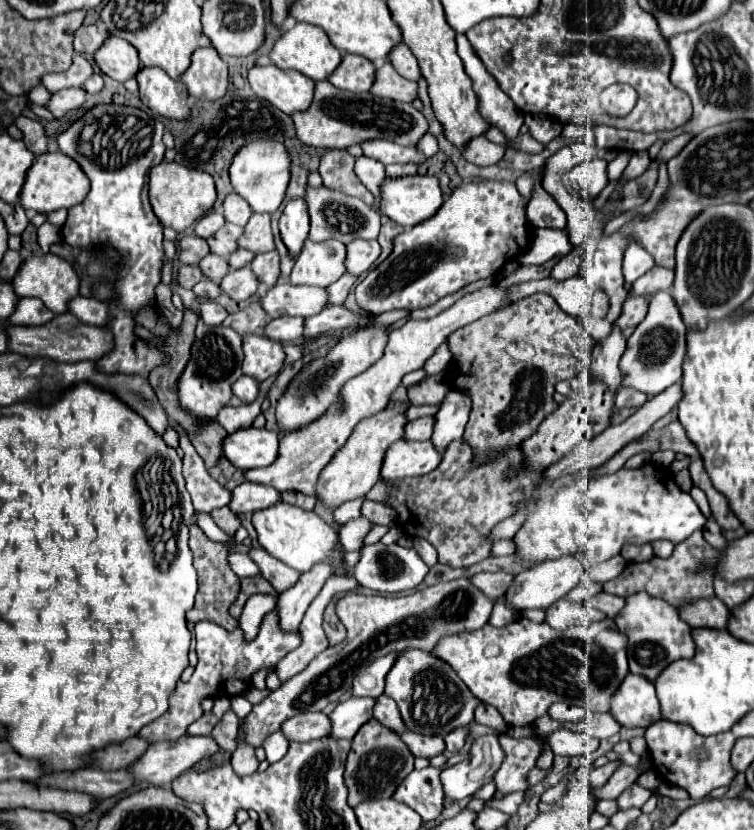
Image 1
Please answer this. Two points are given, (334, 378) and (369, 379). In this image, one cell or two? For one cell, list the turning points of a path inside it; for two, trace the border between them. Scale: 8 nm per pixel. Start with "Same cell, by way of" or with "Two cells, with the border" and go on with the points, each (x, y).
Two cells, with the border (321, 416), (326, 414), (339, 400), (340, 390), (350, 378), (358, 376), (358, 374), (367, 370), (383, 356), (387, 344)

